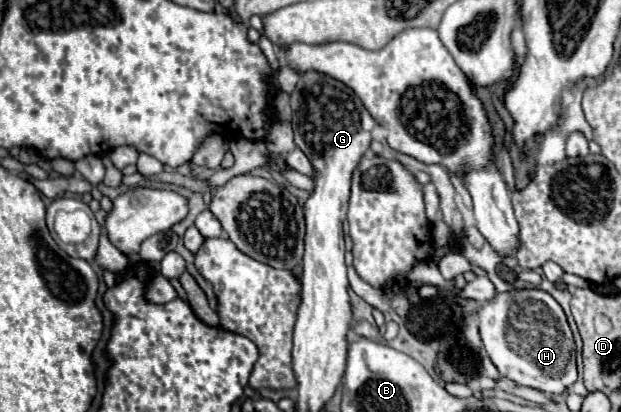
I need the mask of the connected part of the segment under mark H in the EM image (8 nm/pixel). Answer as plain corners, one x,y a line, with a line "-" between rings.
513,290
505,294
497,294
495,300
487,302
479,310
481,320
481,340
483,346
497,366
499,374
513,380
519,386
529,386
541,390
545,394
563,394
577,380
577,364
575,364
575,340
569,330
567,318
561,306
541,290

